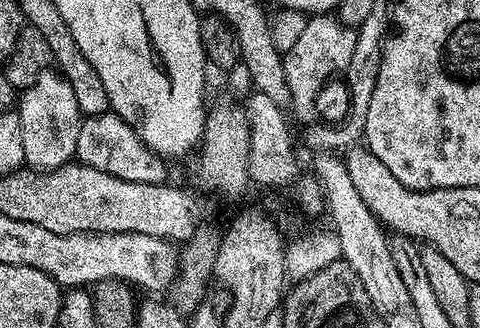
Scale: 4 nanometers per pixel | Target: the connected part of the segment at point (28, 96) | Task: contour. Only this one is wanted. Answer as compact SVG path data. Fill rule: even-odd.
M44 70L35 84L21 93L18 113L22 120L25 165L31 171L48 173L75 159L78 132L84 116L78 108L74 90L59 71Z

